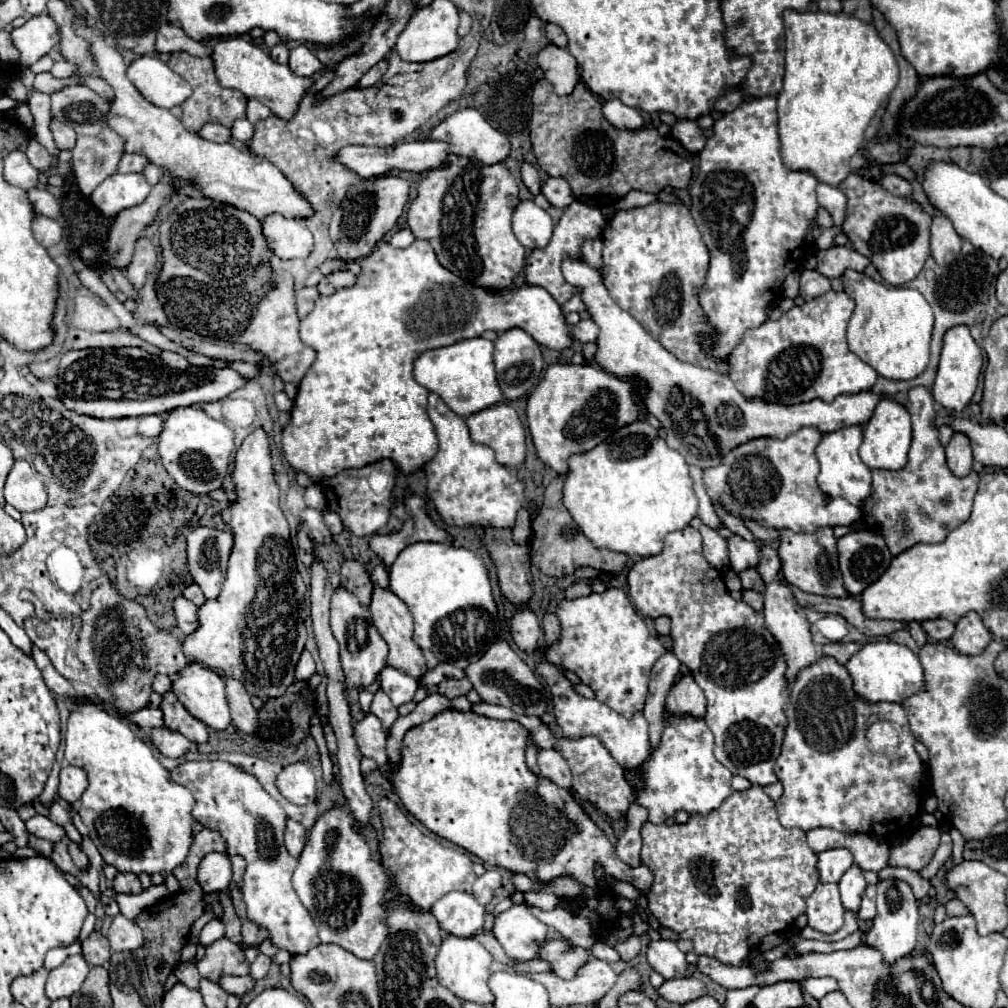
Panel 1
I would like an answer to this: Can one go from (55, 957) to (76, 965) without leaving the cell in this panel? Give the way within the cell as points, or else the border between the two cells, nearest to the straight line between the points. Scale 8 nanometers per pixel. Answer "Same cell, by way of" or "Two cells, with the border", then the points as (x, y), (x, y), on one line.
Two cells, with the border (50, 972), (53, 969), (59, 967), (59, 965), (62, 965), (65, 962), (65, 959), (67, 959), (67, 957), (76, 954), (82, 954)

